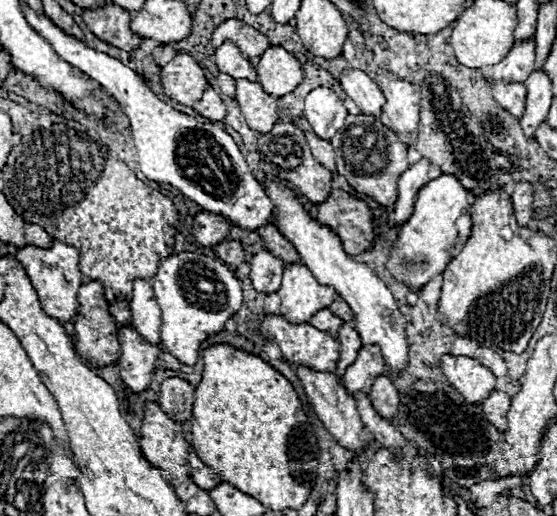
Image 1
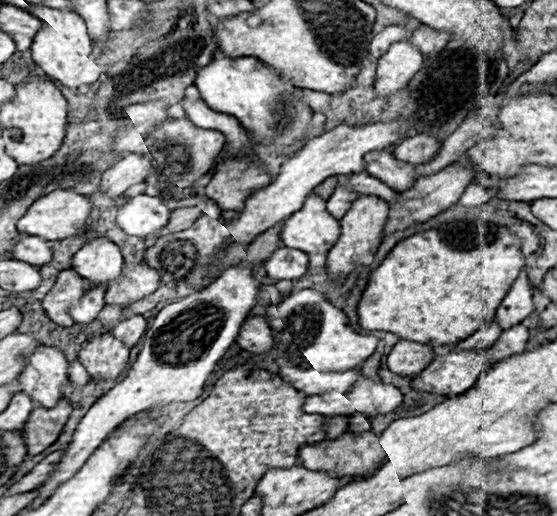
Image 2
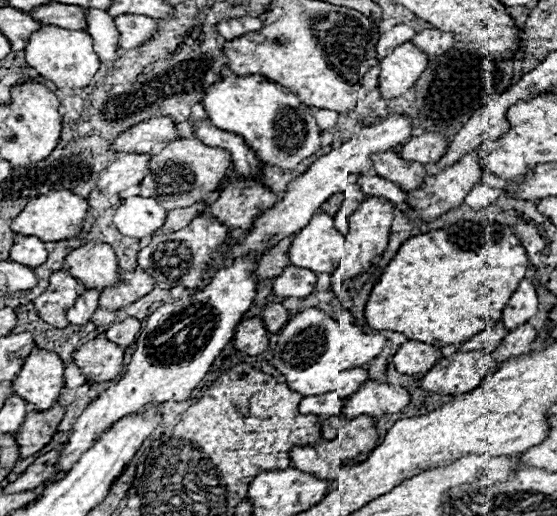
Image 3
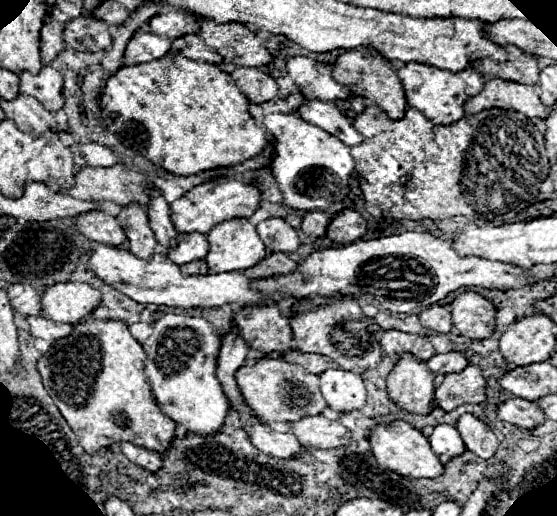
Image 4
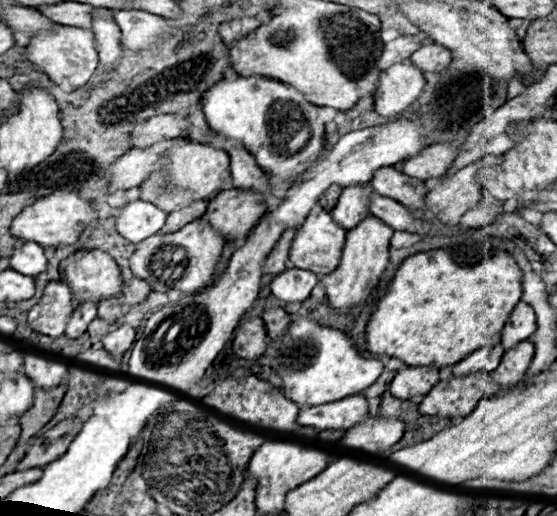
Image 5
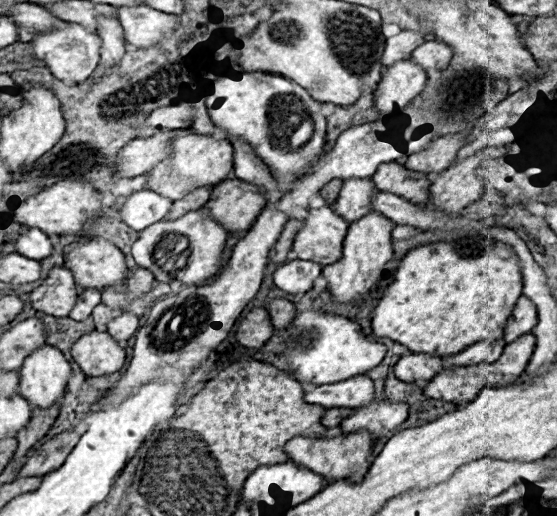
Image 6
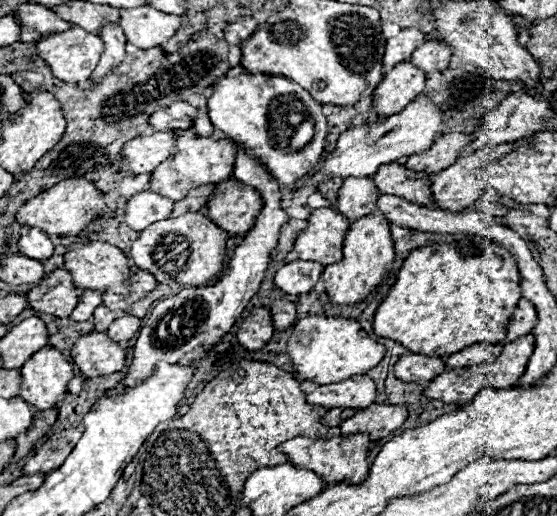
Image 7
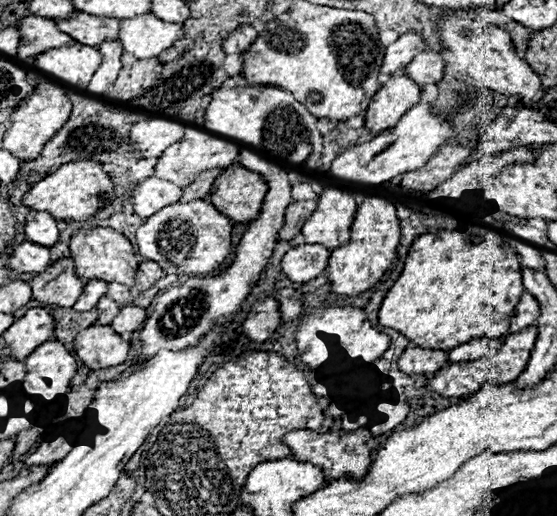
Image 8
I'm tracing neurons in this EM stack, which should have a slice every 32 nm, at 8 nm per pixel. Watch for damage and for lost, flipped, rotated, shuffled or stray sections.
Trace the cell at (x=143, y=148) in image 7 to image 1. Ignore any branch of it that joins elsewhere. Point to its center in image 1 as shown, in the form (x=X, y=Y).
(x=361, y=89)

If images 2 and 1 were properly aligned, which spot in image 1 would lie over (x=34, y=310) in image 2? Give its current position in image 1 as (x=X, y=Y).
(x=225, y=9)

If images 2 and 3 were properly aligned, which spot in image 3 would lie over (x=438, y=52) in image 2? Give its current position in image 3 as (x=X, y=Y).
(x=444, y=51)

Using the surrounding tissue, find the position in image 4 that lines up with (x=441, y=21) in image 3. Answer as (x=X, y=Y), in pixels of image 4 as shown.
(x=3, y=309)

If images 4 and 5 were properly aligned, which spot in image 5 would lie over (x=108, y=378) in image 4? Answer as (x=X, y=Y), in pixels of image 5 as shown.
(x=317, y=58)

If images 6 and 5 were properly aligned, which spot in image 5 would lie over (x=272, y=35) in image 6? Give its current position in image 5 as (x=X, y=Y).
(x=271, y=40)

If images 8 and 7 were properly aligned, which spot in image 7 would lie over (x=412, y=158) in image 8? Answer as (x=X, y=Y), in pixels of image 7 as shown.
(x=418, y=142)

